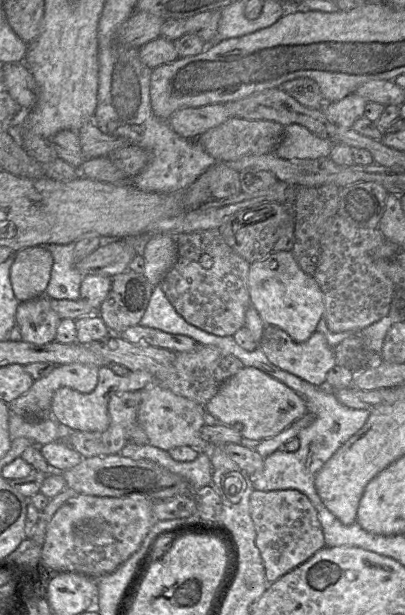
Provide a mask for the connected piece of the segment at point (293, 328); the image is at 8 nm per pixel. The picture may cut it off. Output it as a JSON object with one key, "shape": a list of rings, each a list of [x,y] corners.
{"shape":[[[291,251],[272,252],[266,258],[250,263],[248,290],[251,305],[264,324],[279,327],[295,342],[307,341],[324,316],[324,297],[318,283],[298,266]]]}

